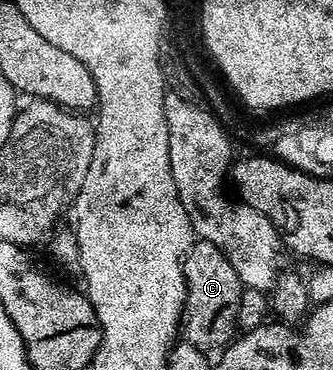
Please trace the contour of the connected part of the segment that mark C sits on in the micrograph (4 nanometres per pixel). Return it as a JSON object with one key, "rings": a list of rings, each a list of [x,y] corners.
{"rings":[[[197,240],[182,263],[185,277],[185,301],[179,322],[181,338],[205,353],[220,351],[233,340],[236,333],[235,308],[244,286],[220,249],[212,243]]]}

